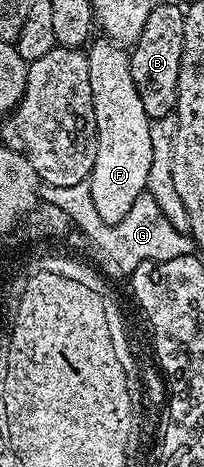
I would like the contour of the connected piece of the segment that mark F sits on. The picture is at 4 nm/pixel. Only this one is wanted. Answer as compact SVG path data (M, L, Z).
M102 35L88 45L88 79L92 79L92 107L96 111L96 163L90 172L90 194L100 219L108 224L124 219L136 199L146 193L148 171L152 171L152 118L140 103L132 83L130 54L117 41Z

